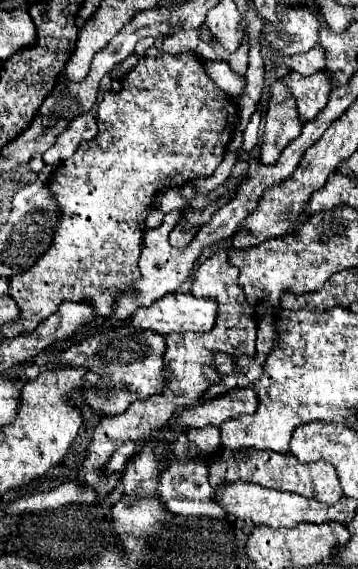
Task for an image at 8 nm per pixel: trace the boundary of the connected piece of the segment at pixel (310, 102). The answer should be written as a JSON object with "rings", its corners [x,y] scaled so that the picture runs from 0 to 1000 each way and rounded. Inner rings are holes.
{"rings":[[[883,125],[866,135],[849,135],[838,128],[799,128],[788,139],[810,160],[821,160],[821,170],[832,178],[832,195],[844,206],[844,216],[860,216],[866,209],[877,209],[877,202],[916,181],[922,174],[922,139],[905,125]]]}

